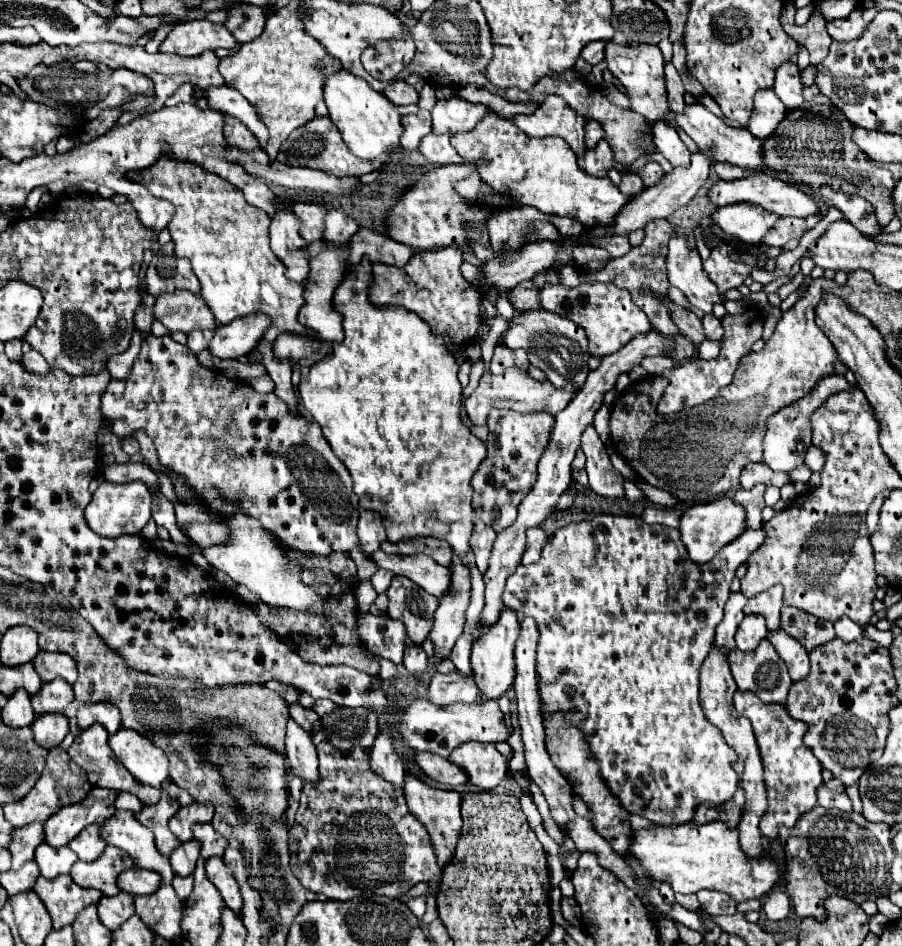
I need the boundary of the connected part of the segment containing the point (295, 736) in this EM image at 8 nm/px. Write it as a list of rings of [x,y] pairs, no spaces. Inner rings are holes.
[[[293,720],[287,724],[285,754],[287,754],[293,776],[297,776],[309,784],[319,782],[317,750],[311,742],[311,734],[307,734],[303,728],[299,728]]]

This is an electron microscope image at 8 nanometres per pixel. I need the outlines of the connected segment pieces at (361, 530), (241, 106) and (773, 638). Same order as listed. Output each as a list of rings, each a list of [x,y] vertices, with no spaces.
[[[363,510],[357,524],[357,536],[365,556],[377,552],[379,546],[385,542],[383,526],[379,526],[379,514],[371,514],[371,510]]]
[[[211,86],[211,90],[207,90],[207,96],[211,98],[211,108],[239,118],[255,134],[255,138],[267,138],[267,130],[263,130],[263,122],[255,118],[255,110],[251,110],[249,102],[237,90],[231,90],[227,86],[219,86],[219,88]]]
[[[783,630],[771,632],[769,642],[775,646],[777,654],[785,660],[789,676],[793,682],[805,680],[809,674],[809,654],[807,650],[791,636],[787,636]]]

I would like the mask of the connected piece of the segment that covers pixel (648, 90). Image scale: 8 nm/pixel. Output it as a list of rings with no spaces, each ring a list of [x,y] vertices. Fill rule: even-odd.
[[[607,42],[605,60],[607,60],[611,74],[623,84],[627,98],[629,98],[629,108],[647,120],[647,128],[651,128],[655,122],[663,120],[669,114],[665,72],[663,72],[665,62],[657,46],[635,46],[633,48],[633,46],[615,46],[613,42]]]

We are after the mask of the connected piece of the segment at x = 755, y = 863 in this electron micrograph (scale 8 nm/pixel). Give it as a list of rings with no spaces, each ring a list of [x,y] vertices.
[[[687,822],[687,824],[675,824],[675,826],[649,826],[641,830],[633,830],[631,834],[631,846],[627,850],[629,856],[637,858],[645,874],[657,882],[671,884],[673,892],[691,894],[699,890],[717,890],[729,894],[735,902],[745,902],[753,898],[761,898],[771,892],[775,882],[779,880],[779,868],[775,860],[765,852],[761,858],[747,858],[739,846],[737,830],[729,830],[723,822]]]

